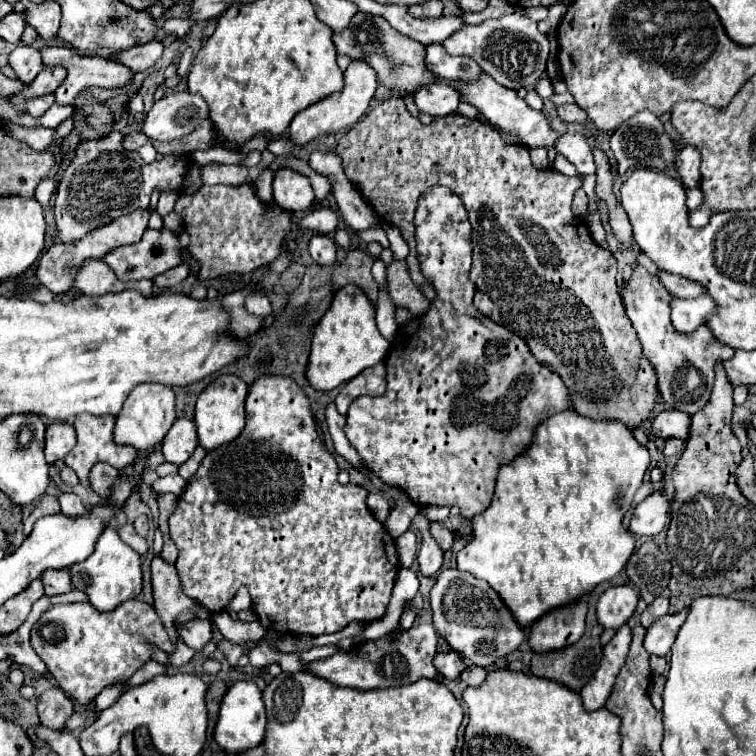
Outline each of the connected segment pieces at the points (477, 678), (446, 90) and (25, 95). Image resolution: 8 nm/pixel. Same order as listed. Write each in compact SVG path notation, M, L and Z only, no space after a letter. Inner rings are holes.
M472 665L467 667L459 679L463 679L469 686L480 685L486 678L488 672L485 668Z
M443 81L433 83L431 87L421 87L413 95L413 99L415 99L419 111L425 115L431 115L433 119L457 113L457 105L461 103L459 91Z
M45 67L33 83L27 85L25 91L17 93L11 97L11 103L23 111L23 101L29 99L29 97L35 97L35 95L47 95L47 93L53 93L65 79L65 67Z

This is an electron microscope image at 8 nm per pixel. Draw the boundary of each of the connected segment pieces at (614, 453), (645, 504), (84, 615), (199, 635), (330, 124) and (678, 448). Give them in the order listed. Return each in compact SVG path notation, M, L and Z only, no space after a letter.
M575 409L549 417L535 429L531 445L511 463L499 467L495 495L483 513L471 517L471 541L457 553L457 569L485 579L503 595L515 619L523 627L531 625L547 611L575 601L625 567L635 539L621 527L621 521L647 467L647 447L635 441L623 423L579 417Z
M663 493L645 497L645 501L641 501L635 507L635 513L631 517L631 533L639 535L639 537L659 535L667 521L669 501L671 501L671 497L665 497Z
M137 599L125 601L107 613L97 611L91 603L55 605L31 629L31 647L49 667L59 687L79 703L91 703L113 681L127 681L137 667L151 659L147 643L161 647L165 653L175 649L153 605Z
M187 621L179 627L179 637L185 645L201 651L207 641L211 641L211 623L213 621Z
M351 61L351 65L345 71L345 87L343 87L343 91L329 95L327 99L323 99L323 101L299 111L297 115L321 115L321 137L337 133L337 131L349 129L349 127L353 127L357 123L357 119L369 107L369 101L373 99L375 89L377 89L375 71L363 61Z
M665 439L665 443L663 443L663 455L667 455L667 457L679 455L683 449L685 449L685 445L681 439Z

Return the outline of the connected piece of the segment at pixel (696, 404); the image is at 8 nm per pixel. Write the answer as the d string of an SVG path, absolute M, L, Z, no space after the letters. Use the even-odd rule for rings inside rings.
M641 265L635 267L633 277L623 287L621 295L625 301L627 317L631 319L637 337L643 345L643 353L657 373L659 395L673 409L683 411L687 415L695 415L707 405L711 397L711 387L715 379L713 365L719 359L727 361L733 355L733 349L715 341L715 335L705 325L701 325L695 333L677 333L671 325L671 293L661 285L657 277L651 277Z

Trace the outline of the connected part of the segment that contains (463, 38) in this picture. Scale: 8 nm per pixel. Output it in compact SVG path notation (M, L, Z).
M521 7L501 19L489 19L481 25L465 25L461 31L445 39L443 47L449 55L473 57L485 73L489 73L499 85L509 89L535 85L541 79L549 57L547 37L537 29L537 23L523 13Z

